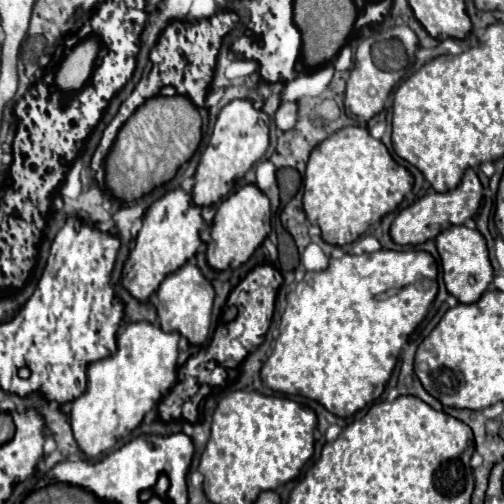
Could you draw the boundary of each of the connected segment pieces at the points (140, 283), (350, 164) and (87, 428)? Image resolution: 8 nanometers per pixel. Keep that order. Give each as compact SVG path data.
M176 188L166 192L160 200L156 200L146 216L144 224L136 236L136 246L132 248L122 274L122 286L140 302L146 302L152 292L160 286L160 282L176 272L176 268L184 266L190 258L194 258L196 250L200 248L200 230L206 228L206 222L202 218L200 206L192 204L192 198L186 190Z
M346 126L310 154L304 178L304 212L310 224L320 226L324 242L344 246L360 238L382 216L396 210L410 192L412 180L412 174L366 128Z
M128 322L118 336L118 352L88 366L88 388L72 400L70 424L74 438L84 454L100 456L118 438L128 436L174 386L178 332L164 332L150 322Z

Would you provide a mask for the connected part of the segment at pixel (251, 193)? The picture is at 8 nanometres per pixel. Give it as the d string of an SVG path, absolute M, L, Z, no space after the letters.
M246 184L234 194L230 194L228 198L224 198L212 222L212 242L208 244L208 250L206 250L208 264L214 270L242 266L268 236L270 222L272 222L270 200L256 184Z

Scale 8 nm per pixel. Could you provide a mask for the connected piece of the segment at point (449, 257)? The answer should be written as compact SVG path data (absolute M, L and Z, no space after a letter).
M452 226L444 230L436 238L436 248L444 268L444 284L452 296L456 296L462 304L474 304L492 284L494 268L488 258L486 240L478 230L470 230L466 226Z

